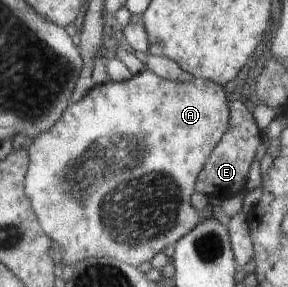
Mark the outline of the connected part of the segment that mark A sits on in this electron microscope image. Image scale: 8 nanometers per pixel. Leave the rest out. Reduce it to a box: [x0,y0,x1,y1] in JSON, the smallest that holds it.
[24,69,230,267]

